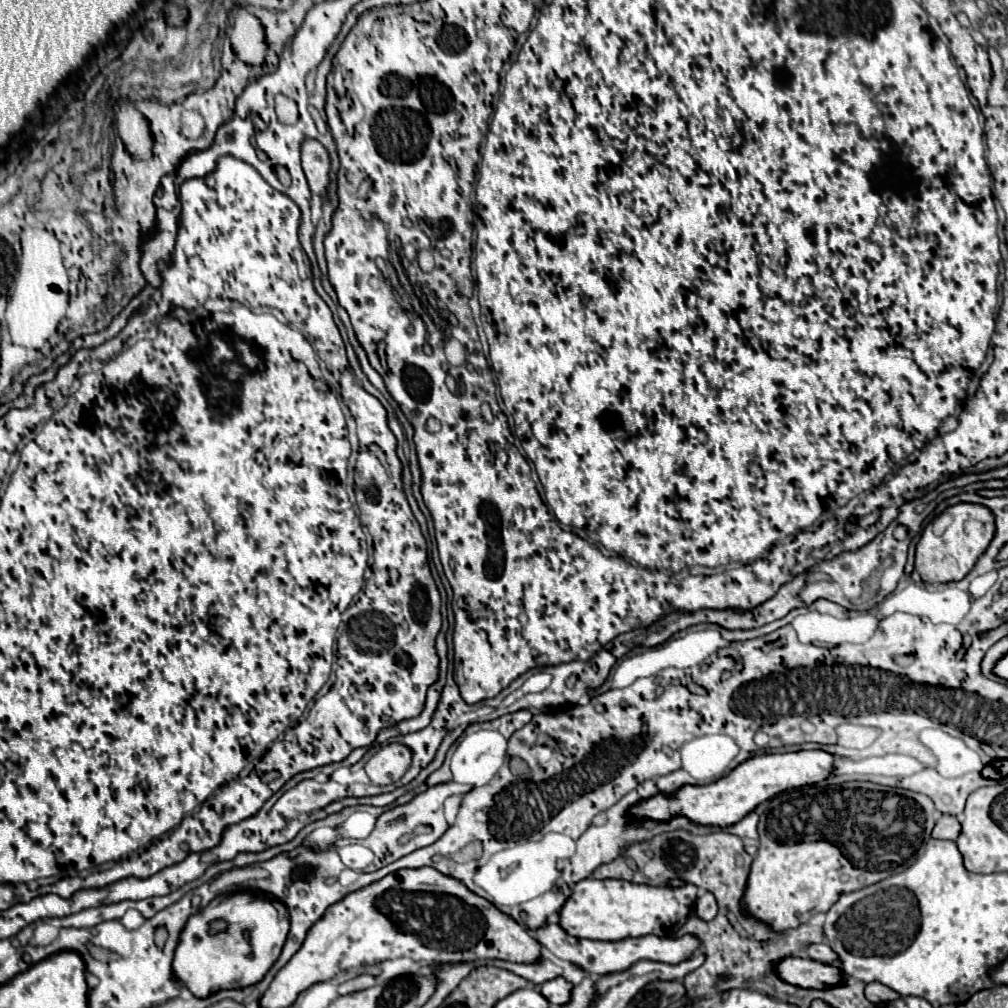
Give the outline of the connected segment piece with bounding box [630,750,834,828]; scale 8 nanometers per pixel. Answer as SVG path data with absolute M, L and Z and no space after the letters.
M798 750L786 754L762 754L752 756L746 762L738 764L728 776L708 784L708 786L684 786L674 796L666 798L662 794L640 802L630 810L636 820L670 820L676 814L684 814L686 818L708 824L708 826L730 826L744 818L750 810L754 810L760 802L770 800L772 796L800 786L810 786L822 782L834 774L834 754L824 750Z

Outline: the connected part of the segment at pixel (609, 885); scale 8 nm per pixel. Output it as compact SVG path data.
M584 878L572 886L570 898L560 908L560 926L576 938L590 940L622 940L646 934L670 936L686 922L694 910L698 898L698 888L694 884L684 884L680 888L672 886L648 886L634 884L628 880L596 880Z

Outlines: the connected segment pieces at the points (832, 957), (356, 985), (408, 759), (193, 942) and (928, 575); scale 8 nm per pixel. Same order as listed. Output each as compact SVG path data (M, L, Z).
M826 942L808 946L808 948L806 948L806 954L808 954L812 960L824 962L824 964L842 964L840 958L838 958L838 954L836 954L836 952L834 952Z
M360 974L360 976L356 976L352 980L346 980L344 984L340 984L338 986L338 992L340 994L350 994L350 992L366 990L366 988L370 988L374 984L376 984L376 976L372 976L372 974Z
M386 744L382 746L364 766L368 772L368 778L378 784L378 786L386 786L386 784L394 784L398 782L404 772L410 768L412 764L412 750L404 744Z
M244 890L216 896L202 912L188 920L176 948L174 976L198 998L206 998L222 988L260 982L282 952L288 928L286 908L268 894Z
M960 502L943 512L950 512L954 516L954 522L944 530L944 534L934 534L932 524L938 518L937 516L924 528L922 538L916 544L916 572L926 584L962 580L974 568L974 564L984 554L984 550L988 548L988 544L992 542L996 534L994 514L988 506Z

